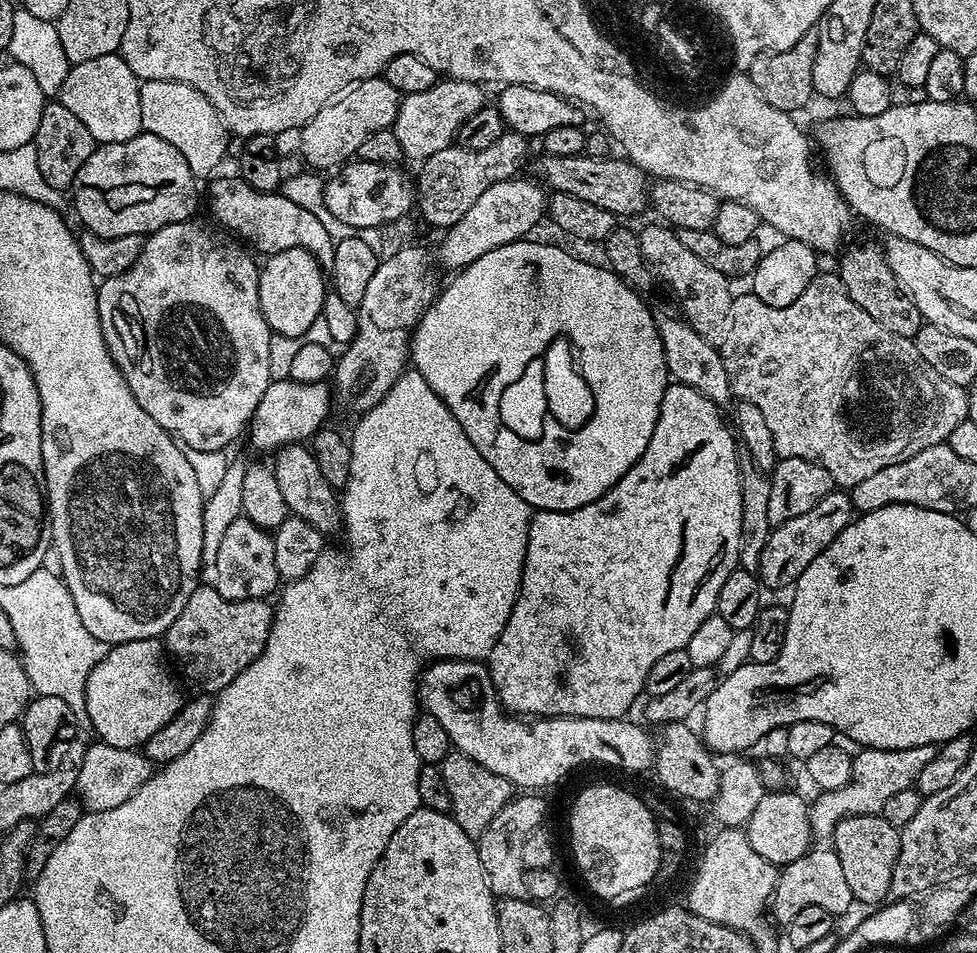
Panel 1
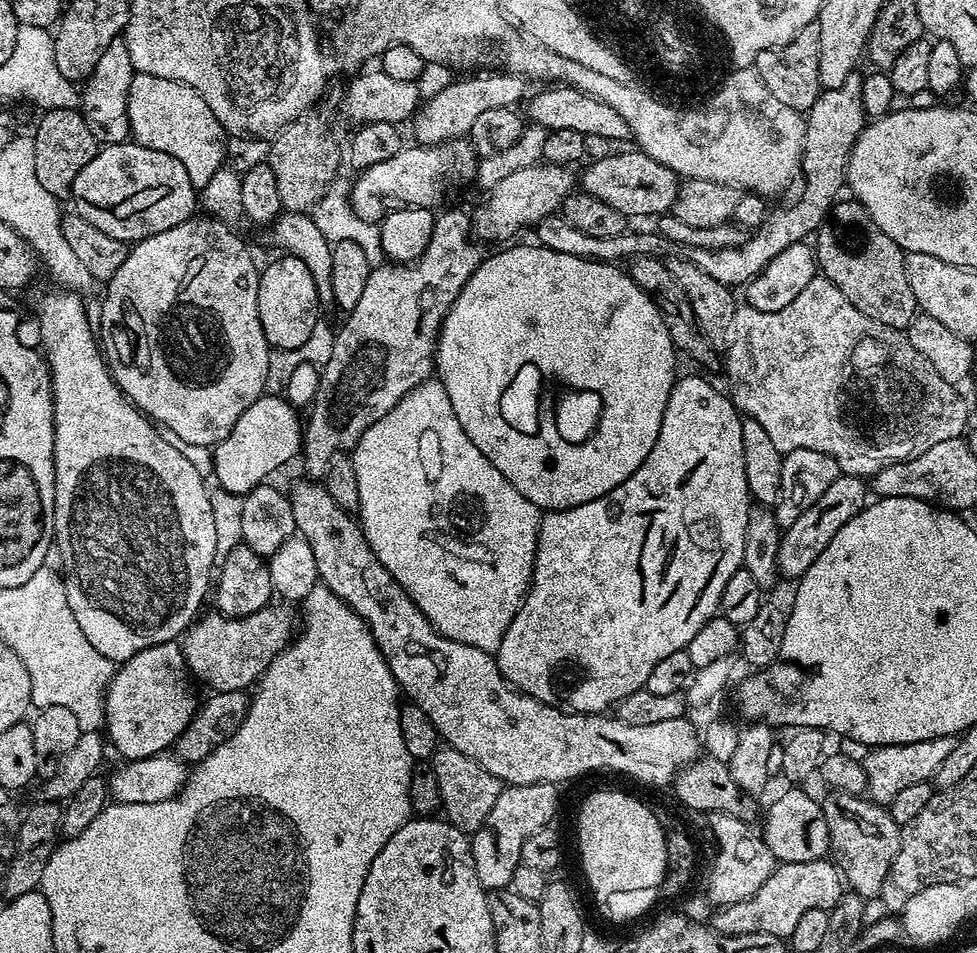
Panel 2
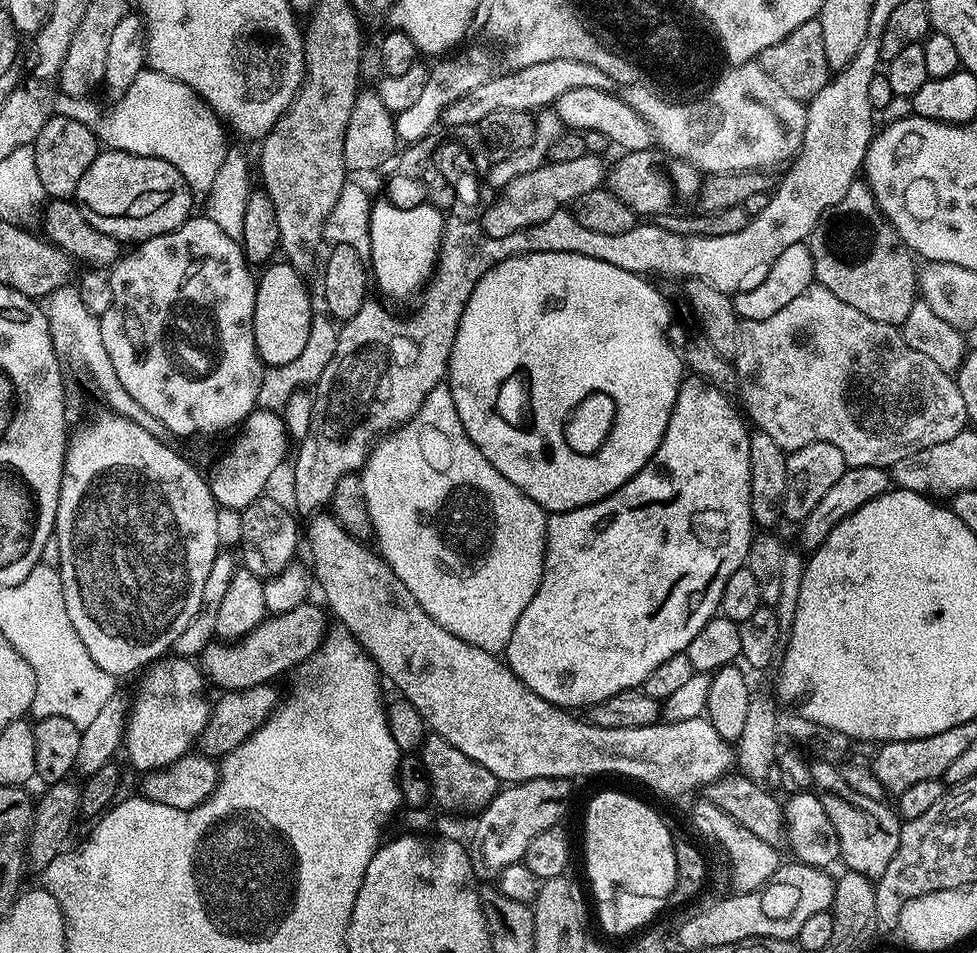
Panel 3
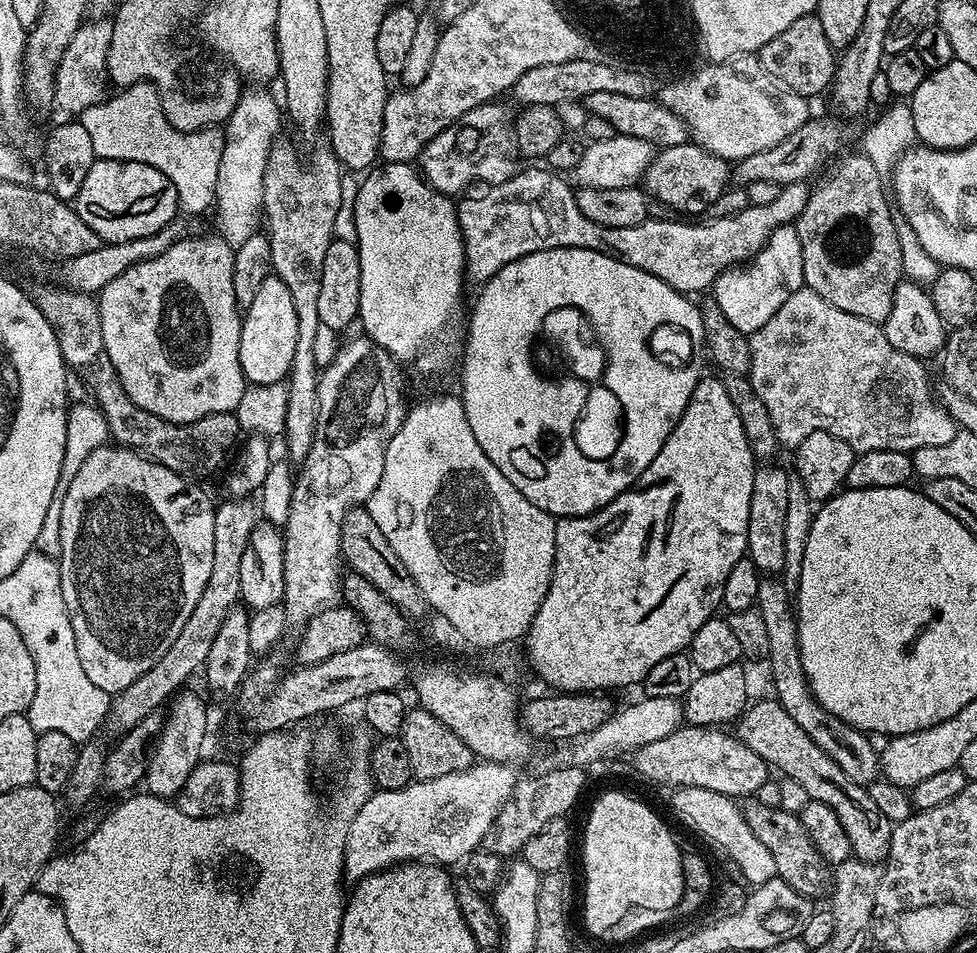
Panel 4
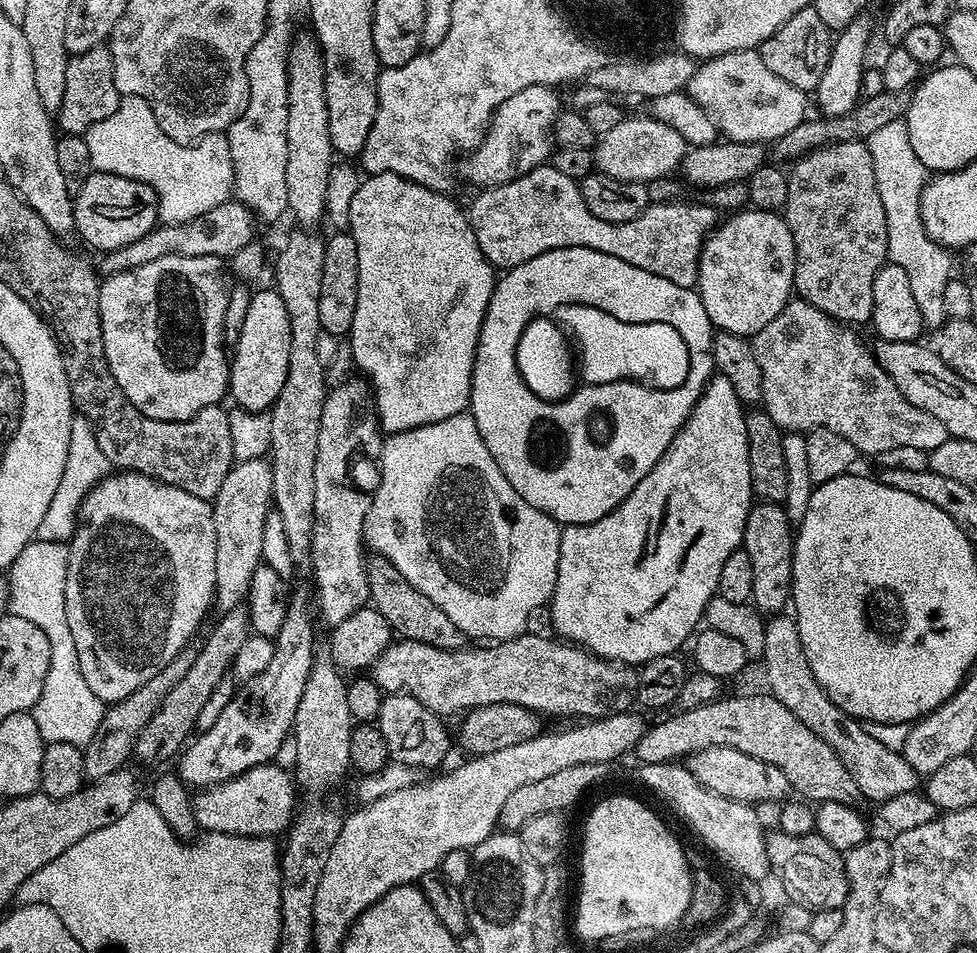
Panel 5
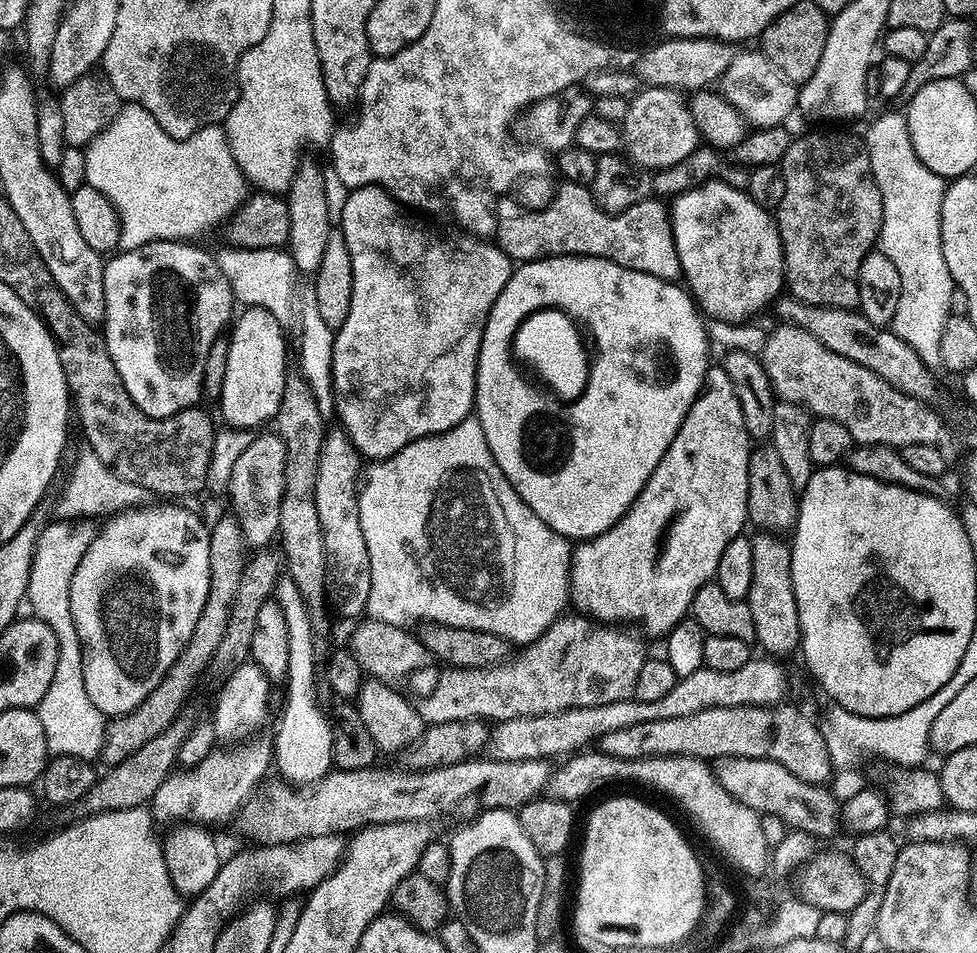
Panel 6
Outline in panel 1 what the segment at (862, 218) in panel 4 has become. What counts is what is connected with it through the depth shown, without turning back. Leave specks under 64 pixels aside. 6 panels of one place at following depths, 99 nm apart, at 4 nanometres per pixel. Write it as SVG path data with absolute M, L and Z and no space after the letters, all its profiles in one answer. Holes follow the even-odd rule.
M870 244L847 248L843 249L845 252L844 257L840 260L838 275L840 281L846 286L850 298L854 298L854 302L858 302L858 306L862 306L862 310L866 310L866 314L870 314L870 318L874 318L874 322L886 326L886 330L890 330L890 334L915 338L922 326L920 311L916 303L904 293L903 288L894 278L887 260L884 259L883 251Z

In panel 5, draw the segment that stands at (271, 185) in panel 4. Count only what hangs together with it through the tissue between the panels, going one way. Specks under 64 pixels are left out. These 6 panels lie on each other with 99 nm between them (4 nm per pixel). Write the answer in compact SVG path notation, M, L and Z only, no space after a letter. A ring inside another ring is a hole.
M296 230L276 260L274 290L286 302L290 314L290 362L282 394L270 409L272 429L270 463L272 465L272 502L282 518L290 558L295 567L307 569L312 562L314 514L314 462L318 454L318 430L322 422L322 406L326 395L326 365L318 358L318 338L322 335L318 322L318 293L322 291L322 254L324 240L311 231Z

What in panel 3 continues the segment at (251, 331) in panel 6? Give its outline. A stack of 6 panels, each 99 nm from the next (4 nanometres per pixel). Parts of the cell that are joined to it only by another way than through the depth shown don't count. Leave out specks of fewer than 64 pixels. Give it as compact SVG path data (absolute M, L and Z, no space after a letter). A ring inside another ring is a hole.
M272 262L263 269L264 273L259 273L256 282L256 297L254 298L254 342L256 352L260 355L261 364L272 368L285 366L286 362L293 362L304 351L307 339L310 336L311 322L314 315L312 308L312 296L308 293L308 288L304 285L305 277L297 272L291 264L287 262Z

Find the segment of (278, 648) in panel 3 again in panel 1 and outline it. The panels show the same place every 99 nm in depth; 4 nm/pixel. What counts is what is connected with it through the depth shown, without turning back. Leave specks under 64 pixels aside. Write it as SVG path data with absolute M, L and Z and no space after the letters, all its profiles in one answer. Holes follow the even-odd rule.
M198 586L186 598L182 614L164 633L166 652L180 663L180 668L194 683L208 694L221 692L252 660L257 660L268 641L272 629L273 605L263 600L231 600L222 598L214 586Z

